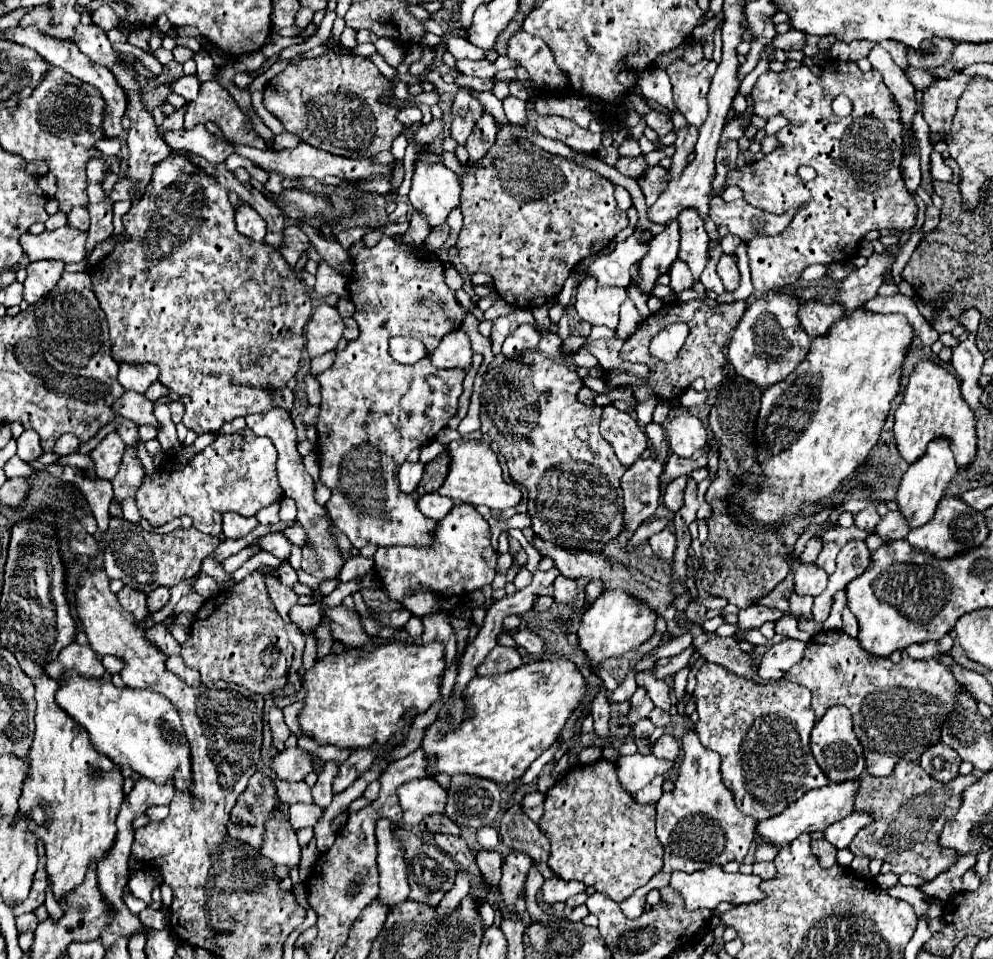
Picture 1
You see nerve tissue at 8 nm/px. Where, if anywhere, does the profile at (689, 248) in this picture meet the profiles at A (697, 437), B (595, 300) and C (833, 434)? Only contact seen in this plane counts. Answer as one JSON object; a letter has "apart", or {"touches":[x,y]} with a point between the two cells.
{"A":"apart","B":"apart","C":"apart"}

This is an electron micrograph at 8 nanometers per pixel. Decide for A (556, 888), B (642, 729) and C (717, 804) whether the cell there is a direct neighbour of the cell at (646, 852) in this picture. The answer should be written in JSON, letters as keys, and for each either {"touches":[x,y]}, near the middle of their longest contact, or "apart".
{"A":{"touches":[571,880]},"B":"apart","C":{"touches":[662,857]}}

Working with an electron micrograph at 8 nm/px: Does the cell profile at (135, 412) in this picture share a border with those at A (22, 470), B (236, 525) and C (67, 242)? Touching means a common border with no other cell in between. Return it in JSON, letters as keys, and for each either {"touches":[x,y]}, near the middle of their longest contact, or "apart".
{"A":"apart","B":"apart","C":"apart"}

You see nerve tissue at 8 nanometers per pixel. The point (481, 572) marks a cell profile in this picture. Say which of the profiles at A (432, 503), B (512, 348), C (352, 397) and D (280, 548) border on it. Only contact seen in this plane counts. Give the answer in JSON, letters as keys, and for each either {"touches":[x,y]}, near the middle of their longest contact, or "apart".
{"A":{"touches":[447,513]},"B":"apart","C":{"touches":[413,546]},"D":"apart"}

